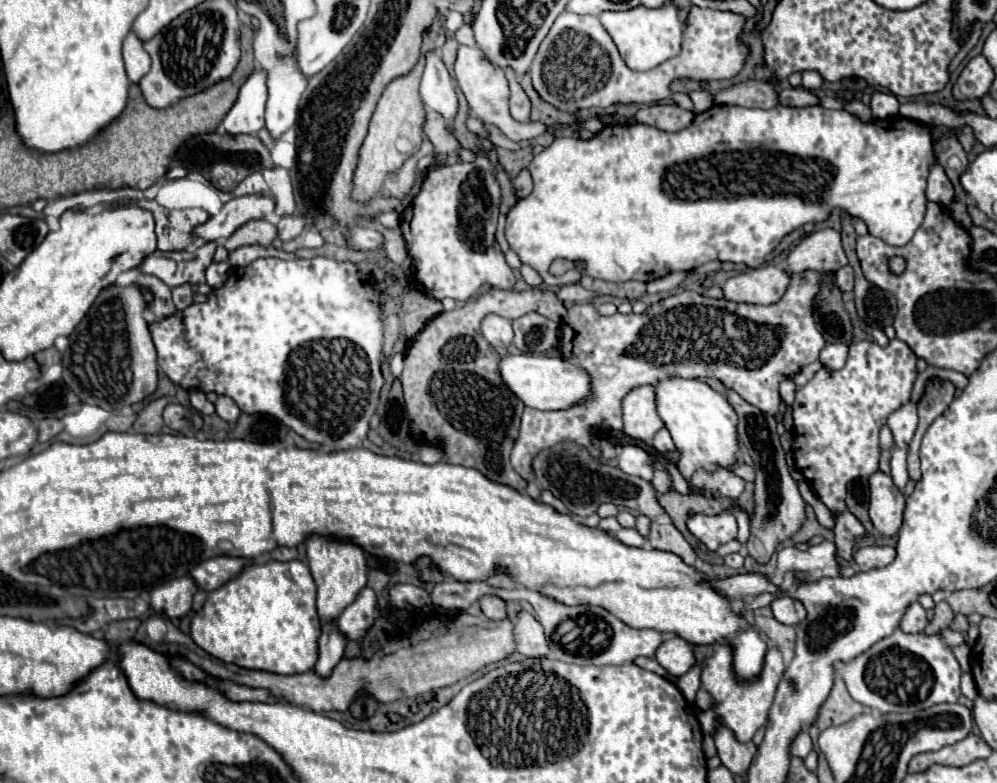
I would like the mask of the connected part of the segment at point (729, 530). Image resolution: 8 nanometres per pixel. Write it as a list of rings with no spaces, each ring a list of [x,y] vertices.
[[[724,511],[722,515],[716,515],[716,517],[694,515],[688,519],[688,529],[710,551],[716,551],[718,545],[732,541],[738,531],[732,511]]]

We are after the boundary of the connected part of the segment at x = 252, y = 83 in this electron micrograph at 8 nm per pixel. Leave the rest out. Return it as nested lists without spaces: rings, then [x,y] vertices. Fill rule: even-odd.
[[[262,69],[254,71],[242,85],[234,107],[224,117],[222,125],[228,135],[252,135],[264,127],[266,105],[266,75]]]

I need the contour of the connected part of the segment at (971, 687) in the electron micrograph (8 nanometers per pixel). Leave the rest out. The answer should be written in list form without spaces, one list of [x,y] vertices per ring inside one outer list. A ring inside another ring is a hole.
[[[971,673],[962,674],[960,688],[962,695],[971,700],[974,700],[976,695],[978,695],[976,683]]]

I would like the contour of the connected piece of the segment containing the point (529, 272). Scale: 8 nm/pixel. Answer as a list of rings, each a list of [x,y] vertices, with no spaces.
[[[522,265],[520,273],[522,273],[522,279],[524,279],[530,287],[542,287],[542,285],[544,285],[544,279],[540,277],[540,273],[538,273],[536,269],[532,269],[530,265]]]

